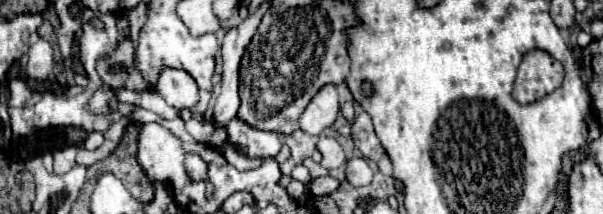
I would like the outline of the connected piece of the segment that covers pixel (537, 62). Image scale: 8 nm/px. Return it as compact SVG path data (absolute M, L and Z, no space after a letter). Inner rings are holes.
M529 51L521 65L513 87L513 97L519 103L535 103L553 93L563 83L563 65L547 51Z

